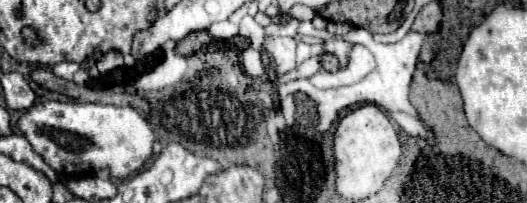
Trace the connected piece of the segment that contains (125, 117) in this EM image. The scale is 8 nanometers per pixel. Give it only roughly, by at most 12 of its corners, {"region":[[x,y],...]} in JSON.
{"region":[[34,104],[22,136],[62,176],[136,174],[156,136],[134,108]]}

